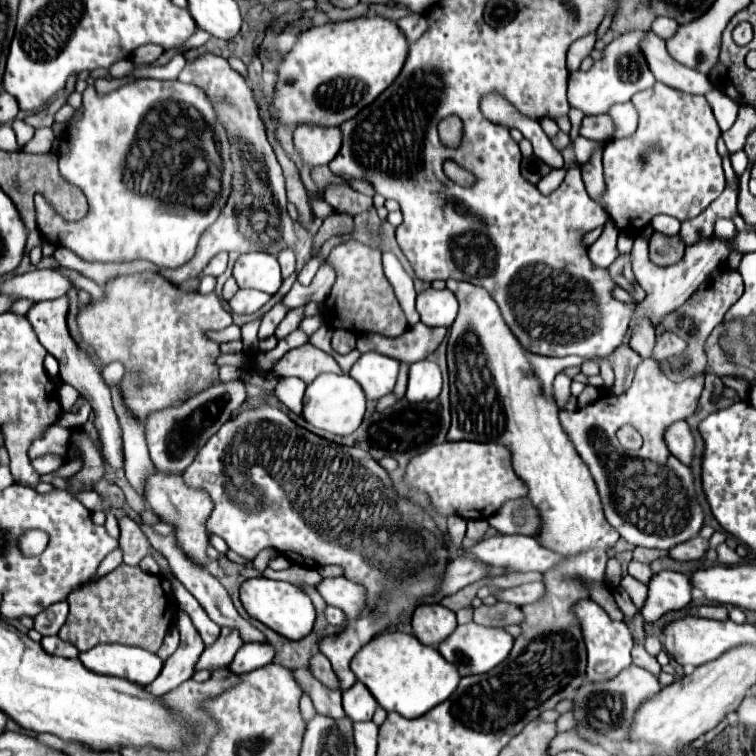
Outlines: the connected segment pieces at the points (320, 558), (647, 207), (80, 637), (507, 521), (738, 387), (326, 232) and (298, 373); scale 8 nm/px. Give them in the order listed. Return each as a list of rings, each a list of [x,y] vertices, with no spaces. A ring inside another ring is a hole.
[[[260,402],[260,404],[252,406],[252,408],[246,408],[246,410],[242,410],[236,418],[228,420],[228,422],[200,448],[200,452],[198,452],[196,458],[194,458],[194,462],[184,470],[184,478],[186,478],[186,482],[188,482],[190,486],[194,486],[194,488],[204,488],[204,490],[212,496],[214,512],[210,514],[208,524],[206,524],[206,526],[208,526],[208,532],[218,534],[220,538],[224,538],[226,544],[230,546],[230,550],[234,550],[236,554],[240,554],[240,556],[244,556],[244,558],[254,558],[260,550],[264,550],[264,548],[274,548],[274,550],[282,552],[286,558],[294,560],[292,564],[302,564],[302,566],[306,566],[306,568],[320,568],[320,566],[324,566],[324,564],[338,564],[338,566],[344,568],[344,576],[346,576],[348,580],[366,586],[366,590],[368,590],[368,594],[370,594],[370,608],[364,610],[358,620],[348,622],[348,628],[346,628],[342,634],[330,636],[330,638],[322,638],[322,640],[320,640],[320,652],[322,652],[324,656],[328,656],[328,660],[332,662],[332,668],[334,668],[334,672],[338,674],[340,684],[342,684],[344,690],[350,688],[350,686],[356,682],[356,676],[354,676],[352,670],[350,670],[350,660],[356,656],[356,652],[358,652],[362,646],[366,646],[376,634],[384,632],[384,628],[388,628],[388,626],[392,626],[392,624],[400,624],[402,618],[408,616],[408,610],[410,610],[412,602],[416,602],[418,598],[422,598],[422,596],[426,596],[426,594],[432,594],[432,592],[436,590],[436,586],[438,586],[438,582],[440,582],[440,576],[442,576],[442,572],[444,572],[444,568],[446,568],[446,546],[444,546],[444,542],[442,542],[442,534],[440,534],[440,530],[436,528],[434,520],[432,520],[426,512],[422,512],[416,504],[412,504],[412,502],[400,498],[400,496],[392,490],[392,484],[390,484],[390,478],[388,478],[386,470],[384,470],[368,452],[364,452],[364,450],[360,450],[360,448],[356,448],[356,446],[340,446],[340,444],[328,442],[328,440],[324,440],[324,438],[312,434],[312,432],[306,430],[306,428],[300,428],[300,440],[298,440],[298,424],[292,422],[286,412],[282,412],[280,408],[276,408],[276,406],[268,404],[268,402]]]
[[[656,82],[654,88],[634,94],[632,104],[636,106],[640,118],[636,134],[632,138],[610,140],[604,148],[606,190],[604,190],[604,198],[600,200],[602,210],[620,230],[628,230],[634,224],[636,224],[634,230],[644,230],[658,214],[668,214],[682,222],[696,218],[700,212],[704,212],[710,206],[710,202],[714,202],[722,194],[726,186],[722,158],[716,150],[720,128],[708,100],[704,96],[684,94],[680,90]],[[652,144],[658,144],[662,150],[652,152],[650,150]]]
[[[118,566],[110,574],[82,586],[68,594],[70,616],[60,630],[64,642],[74,644],[80,652],[94,648],[96,644],[126,644],[140,646],[148,652],[158,652],[164,634],[176,618],[176,600],[172,596],[170,582],[162,576],[146,574],[140,568]]]
[[[528,498],[506,502],[488,522],[502,534],[528,534],[534,536],[540,526],[540,516]]]
[[[722,378],[722,382],[730,388],[734,388],[742,400],[748,398],[748,382],[742,382],[742,380],[734,380],[734,378]]]
[[[334,210],[334,214],[324,220],[322,228],[312,238],[312,256],[318,254],[320,246],[328,238],[332,238],[332,236],[344,236],[344,234],[352,234],[352,232],[354,232],[354,220],[352,220],[352,216]]]
[[[306,342],[300,348],[288,350],[276,364],[274,370],[280,376],[296,376],[300,380],[304,380],[306,384],[310,384],[316,376],[324,374],[324,372],[334,372],[334,374],[342,374],[340,366],[336,364],[336,360],[322,352],[320,348],[312,346],[310,342]]]

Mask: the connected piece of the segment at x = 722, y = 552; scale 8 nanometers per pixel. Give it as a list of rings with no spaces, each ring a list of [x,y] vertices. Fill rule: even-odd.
[[[720,544],[716,548],[716,552],[718,552],[718,562],[720,564],[739,564],[747,561],[746,558],[740,558],[734,550],[730,550],[726,544]]]

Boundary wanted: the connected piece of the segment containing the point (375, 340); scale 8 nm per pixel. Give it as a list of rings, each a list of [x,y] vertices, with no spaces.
[[[418,322],[398,338],[386,338],[380,334],[360,334],[356,342],[356,350],[358,352],[378,350],[380,354],[392,356],[400,362],[414,364],[416,360],[428,356],[428,342],[442,342],[444,336],[446,336],[446,328],[430,328]]]

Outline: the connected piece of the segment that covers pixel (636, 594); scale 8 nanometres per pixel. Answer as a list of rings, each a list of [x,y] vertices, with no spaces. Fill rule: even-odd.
[[[624,576],[624,578],[622,578],[622,588],[630,594],[632,602],[636,604],[636,608],[642,608],[642,606],[644,606],[644,602],[646,602],[646,598],[648,598],[648,588],[646,588],[642,582],[638,582],[638,580],[632,578],[632,576]]]

